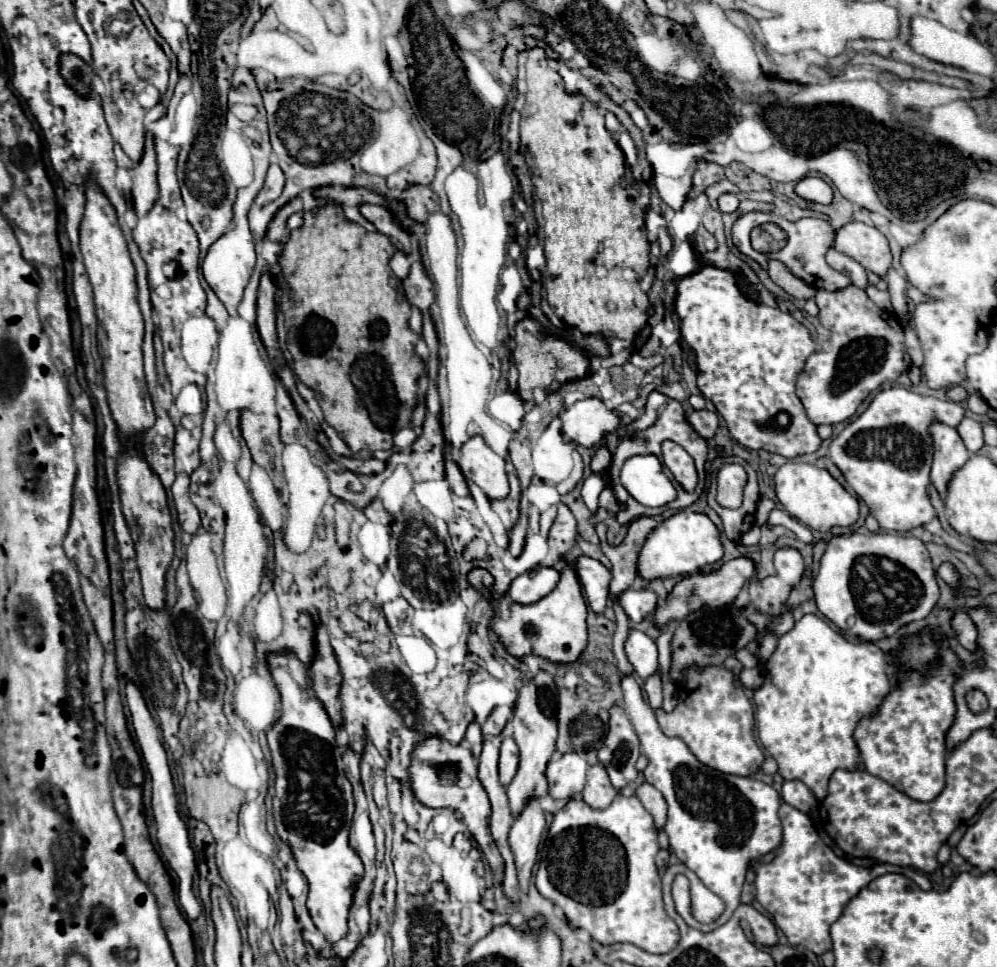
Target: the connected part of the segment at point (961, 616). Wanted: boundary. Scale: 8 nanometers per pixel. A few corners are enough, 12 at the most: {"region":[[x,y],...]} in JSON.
{"region":[[956,610],[950,620],[958,642],[976,650],[976,626],[970,616]]}

